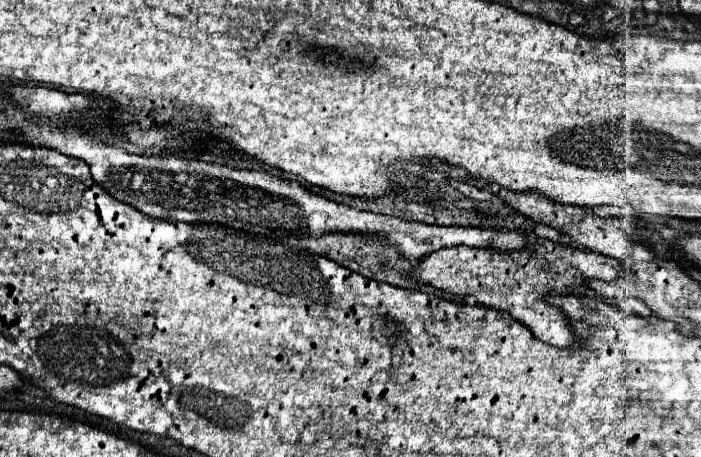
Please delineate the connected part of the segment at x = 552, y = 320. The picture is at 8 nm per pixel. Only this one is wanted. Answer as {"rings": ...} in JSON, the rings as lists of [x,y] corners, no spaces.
{"rings":[[[524,231],[524,239],[528,245],[526,249],[506,253],[490,247],[468,249],[466,245],[440,249],[438,253],[430,253],[430,257],[418,261],[416,267],[410,269],[410,277],[416,283],[424,283],[458,297],[474,297],[478,305],[506,311],[544,343],[556,347],[572,347],[576,343],[576,337],[570,333],[566,315],[546,303],[548,295],[566,295],[570,293],[570,287],[576,287],[588,279],[614,281],[618,275],[622,275],[624,267],[616,259],[610,259],[602,253],[574,249],[564,243],[540,239],[534,231]]]}

